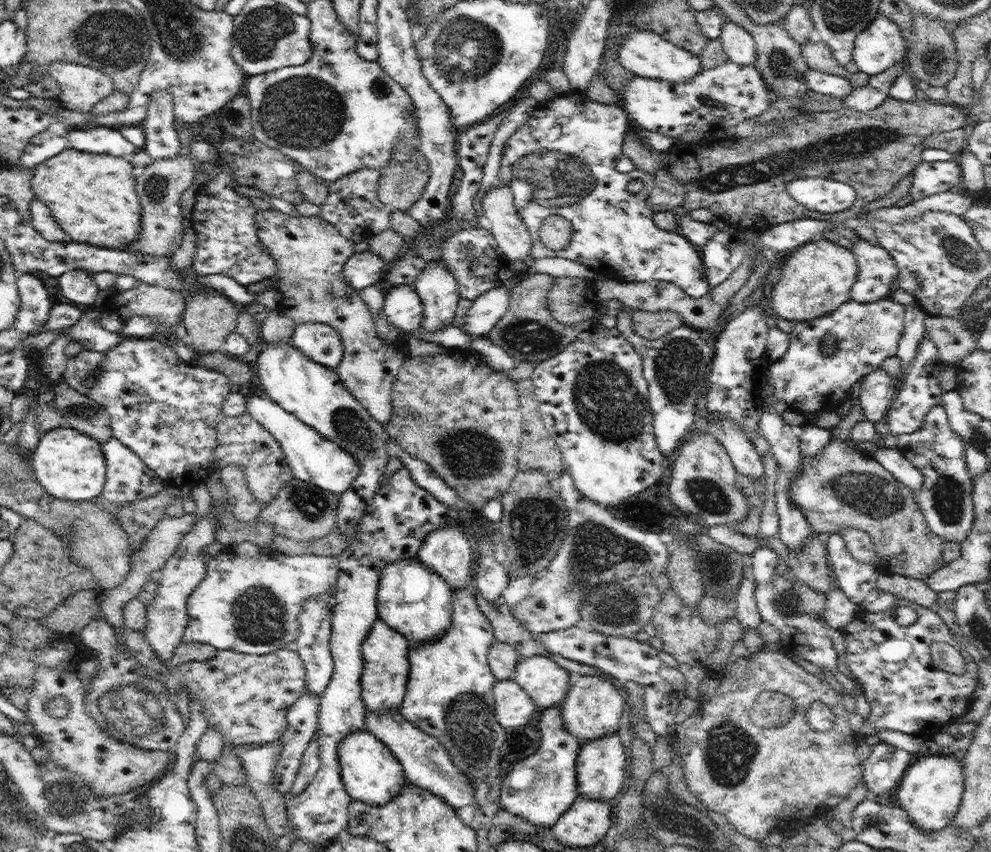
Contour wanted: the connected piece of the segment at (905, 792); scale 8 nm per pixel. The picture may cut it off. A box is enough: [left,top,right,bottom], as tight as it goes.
[894,754,964,833]

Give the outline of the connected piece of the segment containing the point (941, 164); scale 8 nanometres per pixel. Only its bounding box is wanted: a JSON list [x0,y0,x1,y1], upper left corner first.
[909,160,961,201]

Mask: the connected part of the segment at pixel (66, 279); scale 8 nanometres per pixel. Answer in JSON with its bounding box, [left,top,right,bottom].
[58,270,100,306]

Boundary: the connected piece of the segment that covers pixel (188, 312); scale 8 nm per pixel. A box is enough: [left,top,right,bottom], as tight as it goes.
[182,286,238,353]

